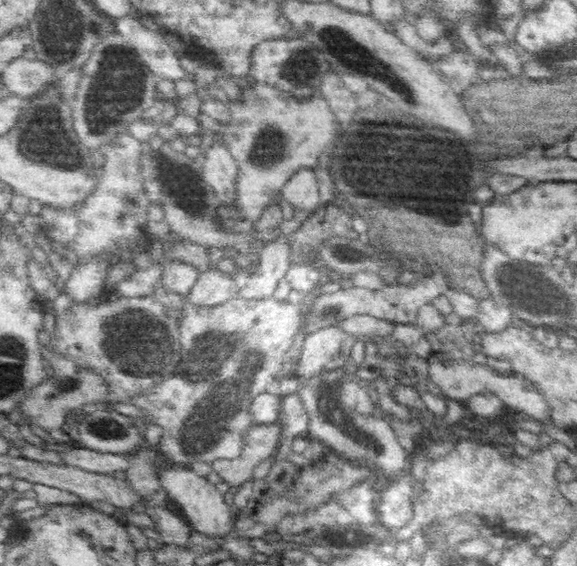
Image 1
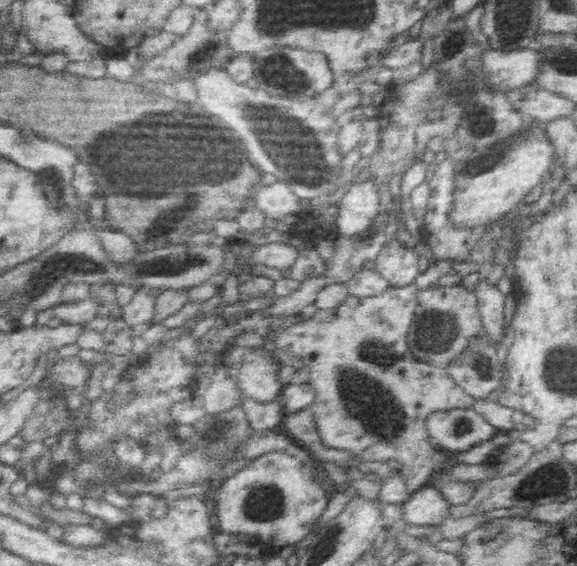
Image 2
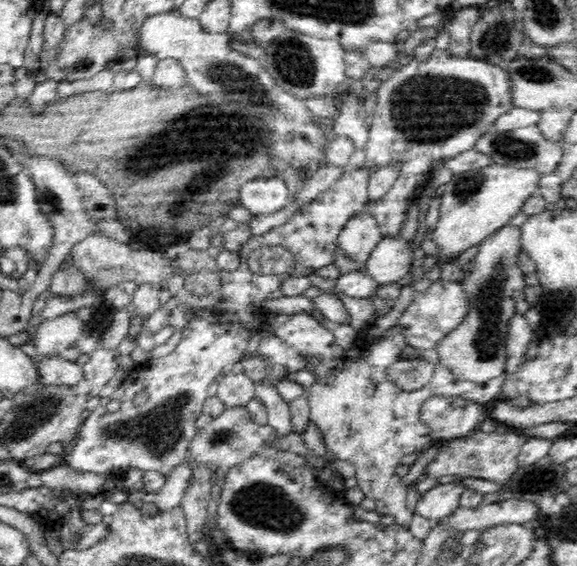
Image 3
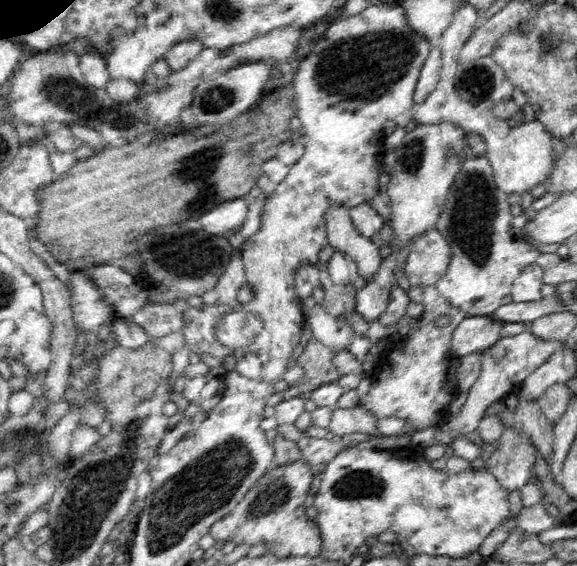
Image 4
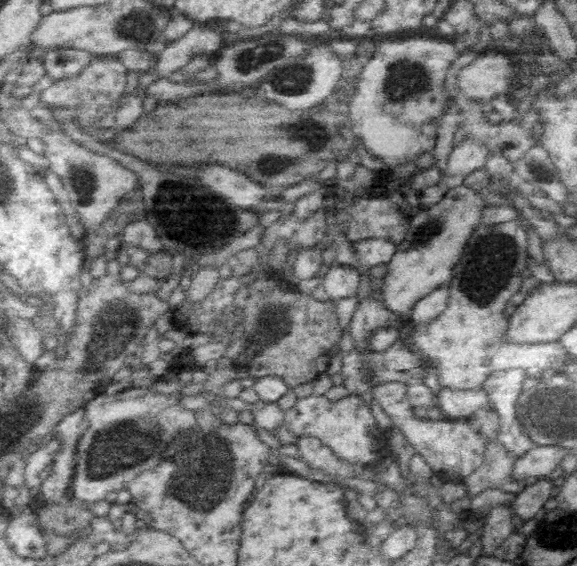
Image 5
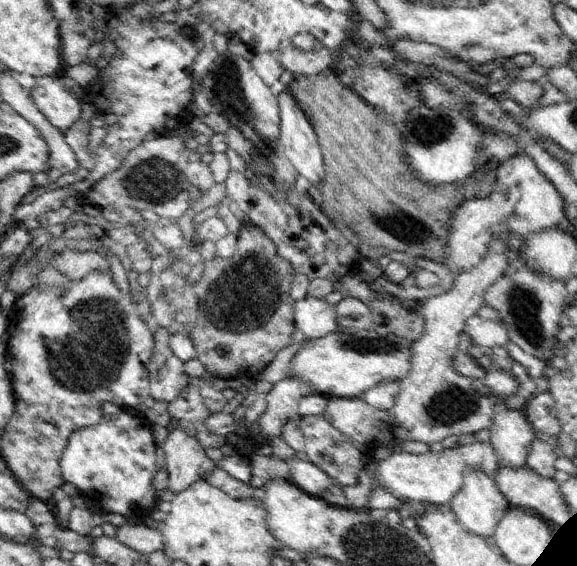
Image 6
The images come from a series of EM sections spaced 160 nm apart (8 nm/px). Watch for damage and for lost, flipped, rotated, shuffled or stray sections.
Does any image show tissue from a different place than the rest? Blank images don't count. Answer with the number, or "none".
none

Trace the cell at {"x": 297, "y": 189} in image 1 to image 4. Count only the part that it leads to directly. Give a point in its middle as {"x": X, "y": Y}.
{"x": 227, "y": 218}

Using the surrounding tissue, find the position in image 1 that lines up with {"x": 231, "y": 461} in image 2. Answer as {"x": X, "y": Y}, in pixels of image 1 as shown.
{"x": 341, "y": 458}

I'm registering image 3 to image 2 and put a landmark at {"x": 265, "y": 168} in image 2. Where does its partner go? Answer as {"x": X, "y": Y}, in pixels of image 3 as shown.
{"x": 264, "y": 160}

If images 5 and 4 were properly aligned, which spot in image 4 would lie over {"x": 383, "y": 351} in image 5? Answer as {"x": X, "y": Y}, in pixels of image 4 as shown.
{"x": 403, "y": 314}

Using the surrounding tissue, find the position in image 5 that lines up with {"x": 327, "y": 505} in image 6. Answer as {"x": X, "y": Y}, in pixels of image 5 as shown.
{"x": 469, "y": 415}

